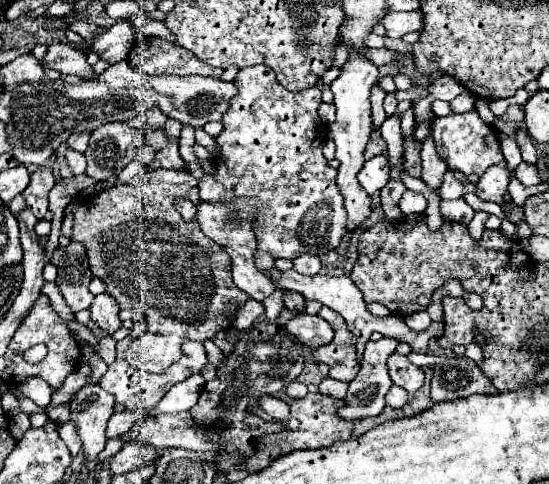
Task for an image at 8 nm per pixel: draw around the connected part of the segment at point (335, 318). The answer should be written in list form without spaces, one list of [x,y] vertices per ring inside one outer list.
[[[322,306],[318,314],[332,326],[334,340],[326,346],[314,348],[312,356],[316,362],[324,362],[330,366],[332,378],[342,382],[352,382],[360,370],[360,362],[356,354],[356,338],[354,334],[350,334],[344,318],[338,312]]]

